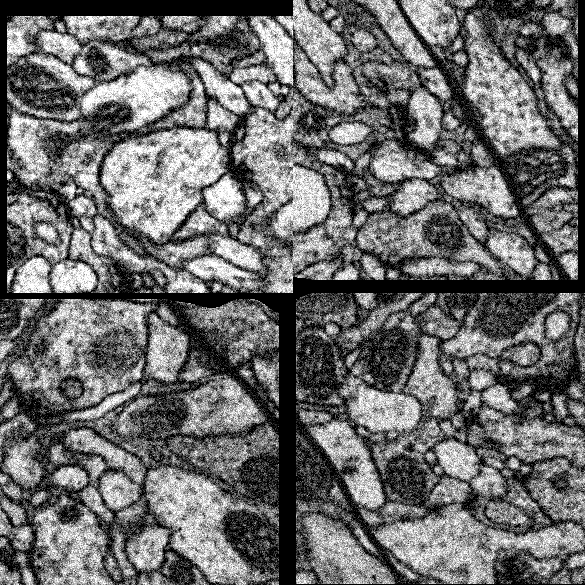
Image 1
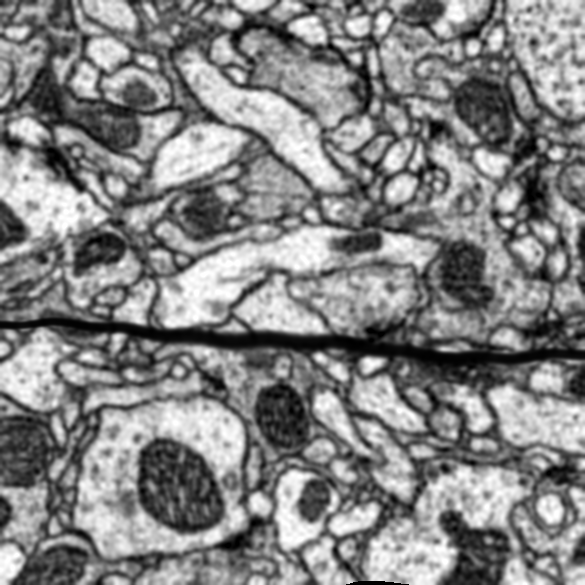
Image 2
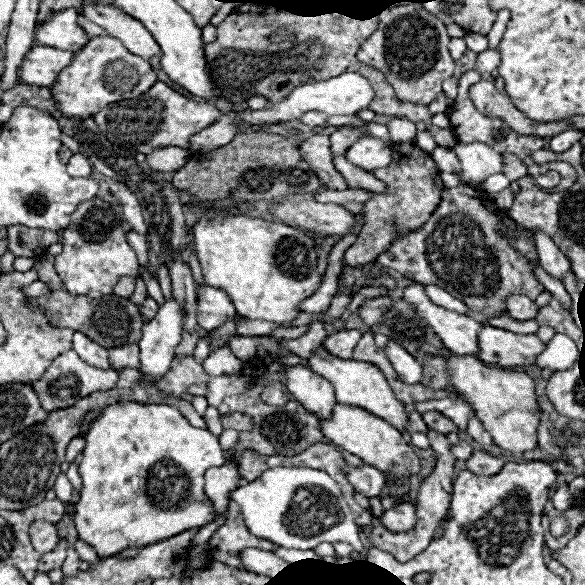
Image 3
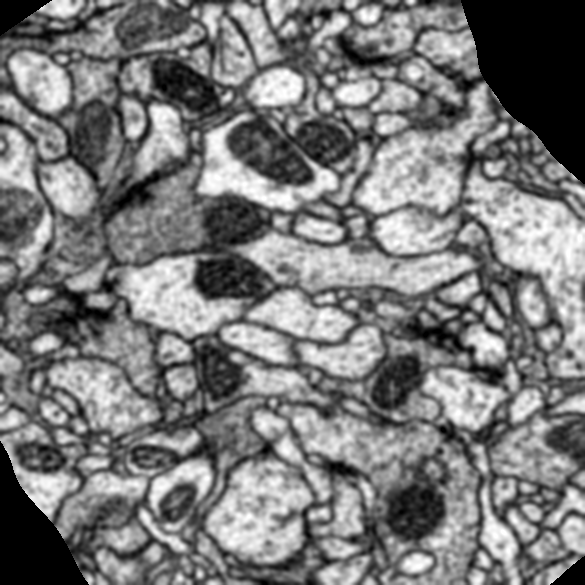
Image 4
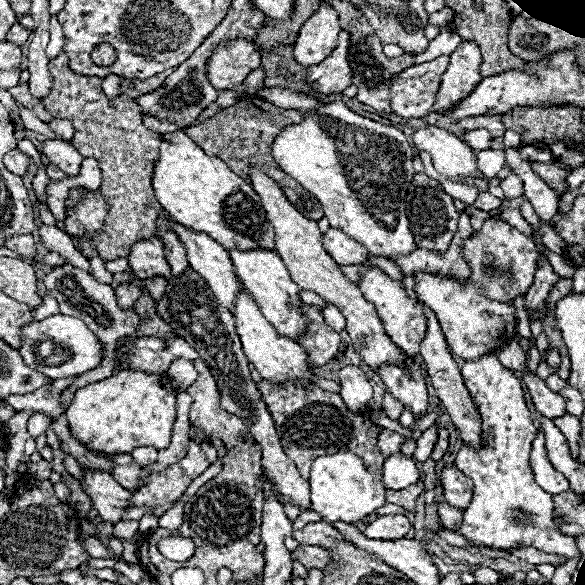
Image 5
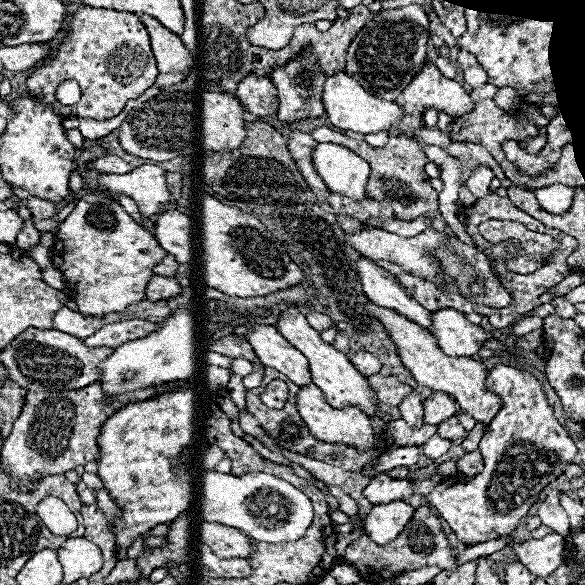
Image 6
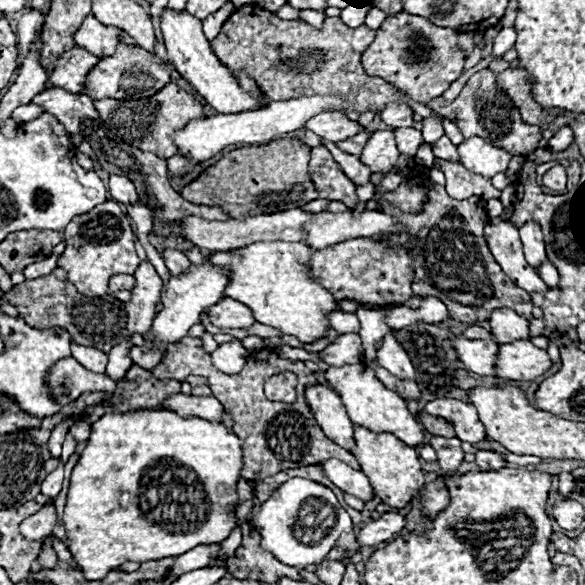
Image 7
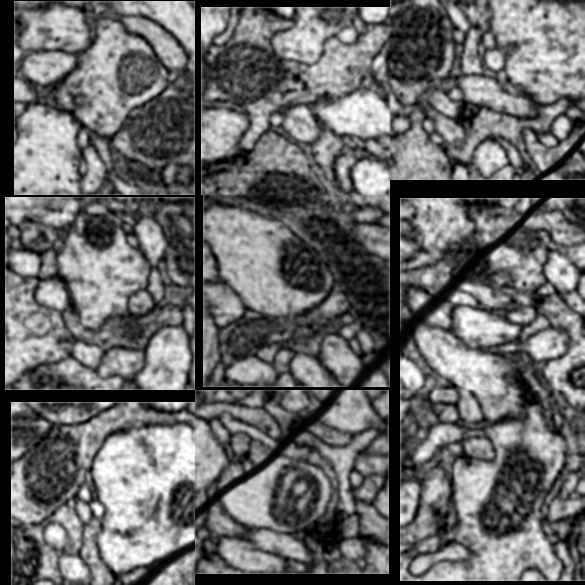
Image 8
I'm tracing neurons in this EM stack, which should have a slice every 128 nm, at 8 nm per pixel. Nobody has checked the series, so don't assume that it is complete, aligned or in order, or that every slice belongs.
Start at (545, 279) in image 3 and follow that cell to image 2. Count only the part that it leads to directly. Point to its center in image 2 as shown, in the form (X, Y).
(531, 252)

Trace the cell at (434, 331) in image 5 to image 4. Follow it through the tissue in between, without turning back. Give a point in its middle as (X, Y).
(469, 233)

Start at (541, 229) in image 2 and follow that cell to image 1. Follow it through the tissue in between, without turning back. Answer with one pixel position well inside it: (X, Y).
(556, 25)

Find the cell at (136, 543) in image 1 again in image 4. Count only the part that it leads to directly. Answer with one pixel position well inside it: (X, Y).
(172, 349)

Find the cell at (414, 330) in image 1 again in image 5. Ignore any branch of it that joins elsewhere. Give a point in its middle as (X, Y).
(412, 94)

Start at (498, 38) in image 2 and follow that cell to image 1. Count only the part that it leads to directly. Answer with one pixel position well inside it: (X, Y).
(480, 381)

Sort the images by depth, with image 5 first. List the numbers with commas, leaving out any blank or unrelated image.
5, 4, 1, 6, 8, 3, 7, 2

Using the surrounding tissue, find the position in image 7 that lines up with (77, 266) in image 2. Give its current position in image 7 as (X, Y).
(84, 249)

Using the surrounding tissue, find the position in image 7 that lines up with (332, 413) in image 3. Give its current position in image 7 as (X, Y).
(337, 420)

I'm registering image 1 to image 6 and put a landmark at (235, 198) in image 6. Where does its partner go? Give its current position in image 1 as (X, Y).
(246, 492)

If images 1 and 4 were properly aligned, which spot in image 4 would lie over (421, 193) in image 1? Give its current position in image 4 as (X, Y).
(519, 412)

